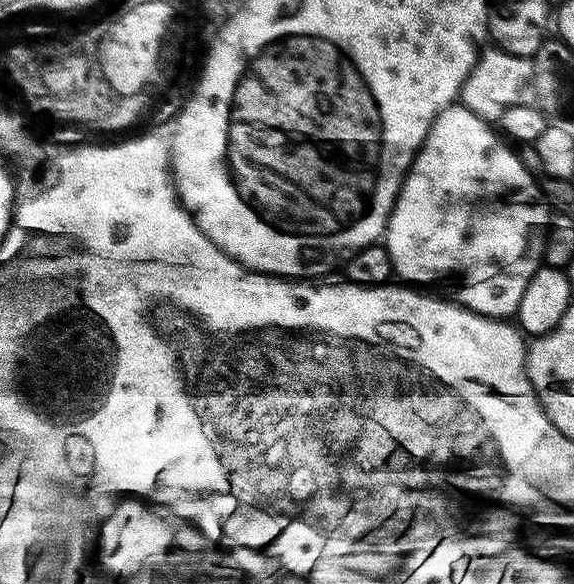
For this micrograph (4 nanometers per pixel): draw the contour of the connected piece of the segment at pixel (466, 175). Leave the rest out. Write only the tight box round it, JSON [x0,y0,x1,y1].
[383,106,551,317]

